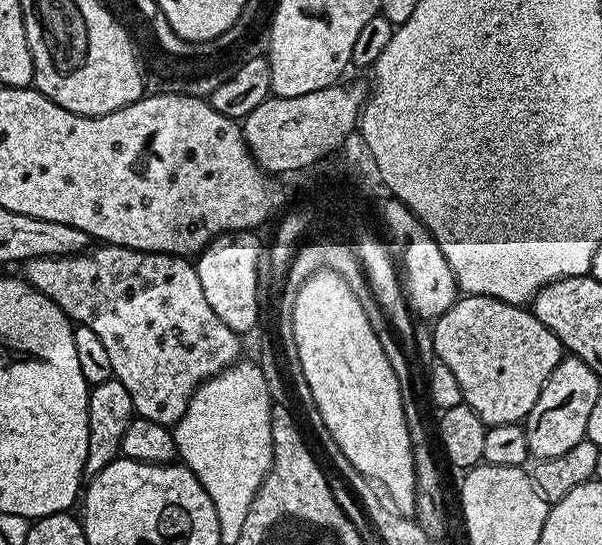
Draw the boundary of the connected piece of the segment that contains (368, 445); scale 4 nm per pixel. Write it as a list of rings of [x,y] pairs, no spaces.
[[[322,269],[307,279],[300,287],[296,306],[293,307],[292,325],[301,371],[313,395],[313,403],[321,411],[321,419],[325,419],[329,434],[333,435],[341,451],[361,475],[383,484],[402,513],[414,514],[414,459],[406,425],[409,413],[408,410],[403,410],[403,389],[399,386],[398,375],[395,374],[397,365],[381,347],[361,304],[341,275]]]

